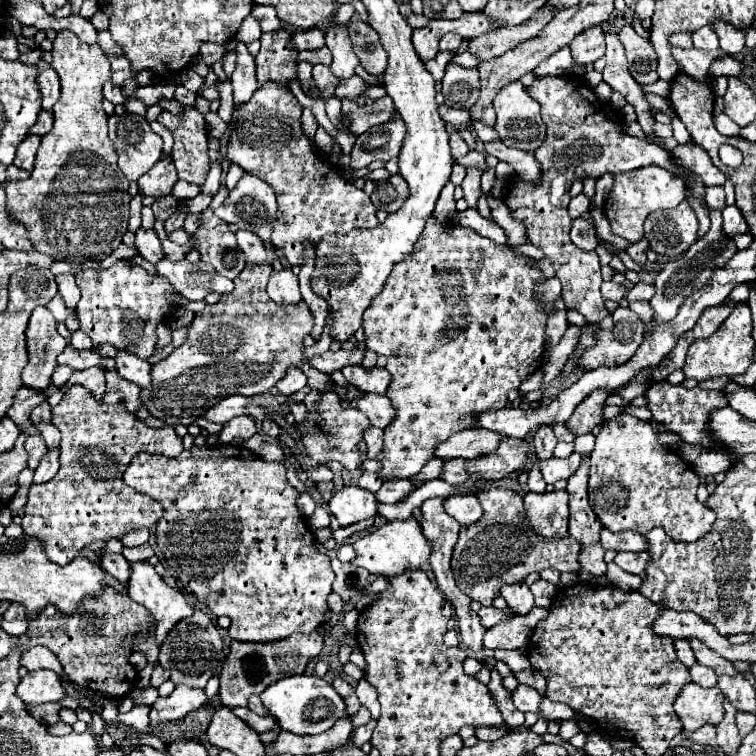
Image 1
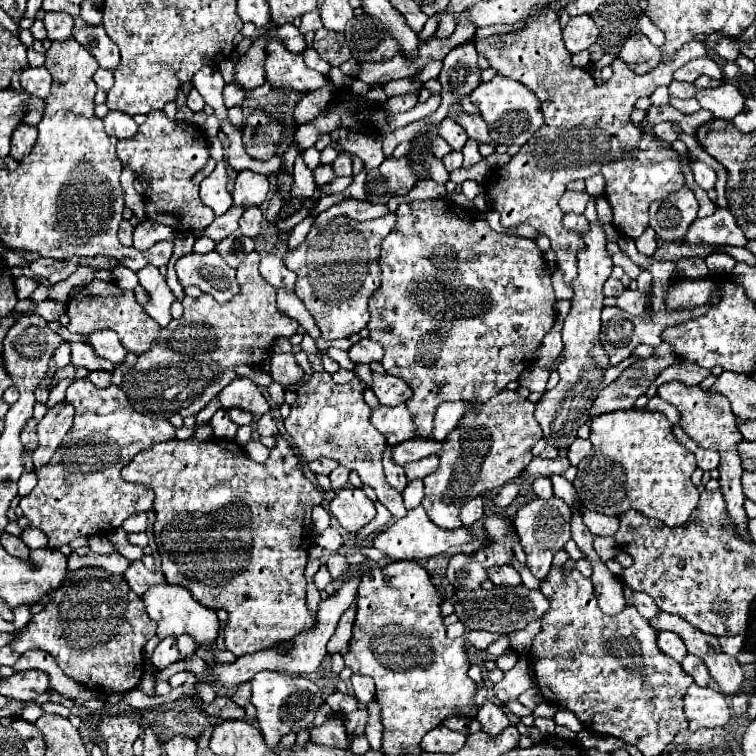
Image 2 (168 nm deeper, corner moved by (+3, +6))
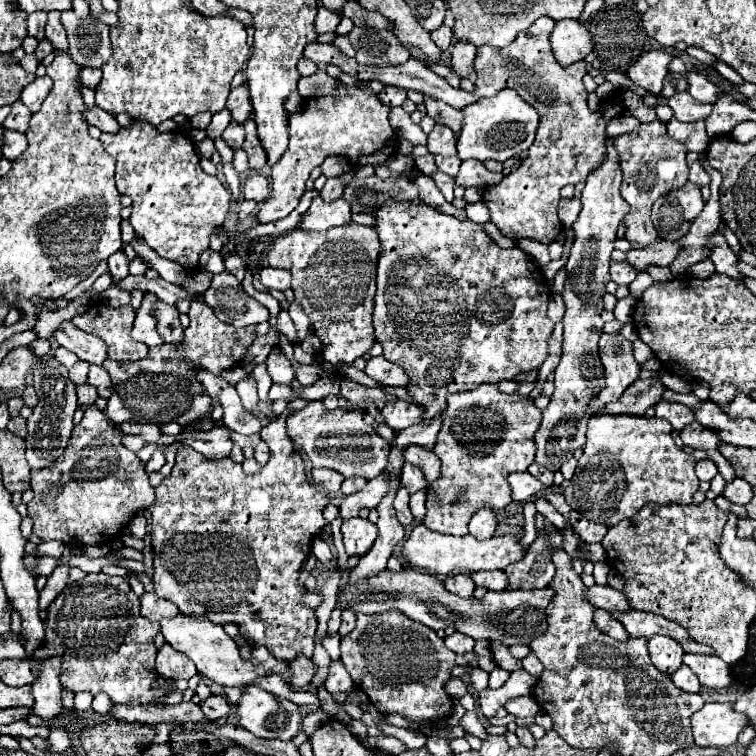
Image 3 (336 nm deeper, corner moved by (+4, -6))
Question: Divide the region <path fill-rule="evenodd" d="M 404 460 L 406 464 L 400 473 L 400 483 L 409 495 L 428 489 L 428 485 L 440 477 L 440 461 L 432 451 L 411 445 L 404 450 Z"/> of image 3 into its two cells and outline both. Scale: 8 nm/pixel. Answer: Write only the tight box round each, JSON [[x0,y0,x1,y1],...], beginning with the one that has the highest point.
[[404,445,440,485],[400,464,428,495]]

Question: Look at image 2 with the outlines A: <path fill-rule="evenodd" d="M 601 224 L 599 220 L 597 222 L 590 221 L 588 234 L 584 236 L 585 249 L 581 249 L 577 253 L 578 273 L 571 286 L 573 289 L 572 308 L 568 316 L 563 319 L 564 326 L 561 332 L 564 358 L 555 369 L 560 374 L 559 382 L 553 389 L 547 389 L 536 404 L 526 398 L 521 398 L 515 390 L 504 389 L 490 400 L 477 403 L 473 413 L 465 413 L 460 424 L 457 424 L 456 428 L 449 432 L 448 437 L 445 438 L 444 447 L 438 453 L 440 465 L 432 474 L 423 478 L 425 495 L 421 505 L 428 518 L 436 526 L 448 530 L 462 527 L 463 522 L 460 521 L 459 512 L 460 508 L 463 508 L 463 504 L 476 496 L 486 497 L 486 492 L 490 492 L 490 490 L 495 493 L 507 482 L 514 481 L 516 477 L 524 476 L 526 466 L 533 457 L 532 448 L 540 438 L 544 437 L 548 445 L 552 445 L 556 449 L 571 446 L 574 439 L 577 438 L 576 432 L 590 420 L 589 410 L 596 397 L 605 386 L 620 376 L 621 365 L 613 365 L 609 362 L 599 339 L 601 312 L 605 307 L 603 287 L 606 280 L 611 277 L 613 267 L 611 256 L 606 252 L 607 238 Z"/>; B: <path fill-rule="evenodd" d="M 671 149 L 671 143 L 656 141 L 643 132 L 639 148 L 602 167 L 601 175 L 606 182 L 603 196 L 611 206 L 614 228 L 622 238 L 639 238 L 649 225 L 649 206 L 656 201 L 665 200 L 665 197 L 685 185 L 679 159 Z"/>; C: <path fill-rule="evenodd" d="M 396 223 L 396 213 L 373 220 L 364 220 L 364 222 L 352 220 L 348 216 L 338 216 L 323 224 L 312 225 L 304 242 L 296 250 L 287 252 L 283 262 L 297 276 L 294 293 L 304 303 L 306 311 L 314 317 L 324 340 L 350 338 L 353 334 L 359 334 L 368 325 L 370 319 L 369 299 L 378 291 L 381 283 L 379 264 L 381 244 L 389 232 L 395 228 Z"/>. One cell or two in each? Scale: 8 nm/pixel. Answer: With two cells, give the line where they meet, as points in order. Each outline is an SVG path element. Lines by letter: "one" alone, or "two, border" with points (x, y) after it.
A: two, border (535, 404), (533, 418), (541, 428), (543, 436)
B: one
C: one

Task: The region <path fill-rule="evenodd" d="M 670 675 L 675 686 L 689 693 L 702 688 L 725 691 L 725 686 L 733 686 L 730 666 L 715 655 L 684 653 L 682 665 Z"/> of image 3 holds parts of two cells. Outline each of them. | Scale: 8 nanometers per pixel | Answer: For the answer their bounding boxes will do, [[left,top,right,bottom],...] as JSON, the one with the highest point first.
[[682,653,733,691],[670,664,703,693]]

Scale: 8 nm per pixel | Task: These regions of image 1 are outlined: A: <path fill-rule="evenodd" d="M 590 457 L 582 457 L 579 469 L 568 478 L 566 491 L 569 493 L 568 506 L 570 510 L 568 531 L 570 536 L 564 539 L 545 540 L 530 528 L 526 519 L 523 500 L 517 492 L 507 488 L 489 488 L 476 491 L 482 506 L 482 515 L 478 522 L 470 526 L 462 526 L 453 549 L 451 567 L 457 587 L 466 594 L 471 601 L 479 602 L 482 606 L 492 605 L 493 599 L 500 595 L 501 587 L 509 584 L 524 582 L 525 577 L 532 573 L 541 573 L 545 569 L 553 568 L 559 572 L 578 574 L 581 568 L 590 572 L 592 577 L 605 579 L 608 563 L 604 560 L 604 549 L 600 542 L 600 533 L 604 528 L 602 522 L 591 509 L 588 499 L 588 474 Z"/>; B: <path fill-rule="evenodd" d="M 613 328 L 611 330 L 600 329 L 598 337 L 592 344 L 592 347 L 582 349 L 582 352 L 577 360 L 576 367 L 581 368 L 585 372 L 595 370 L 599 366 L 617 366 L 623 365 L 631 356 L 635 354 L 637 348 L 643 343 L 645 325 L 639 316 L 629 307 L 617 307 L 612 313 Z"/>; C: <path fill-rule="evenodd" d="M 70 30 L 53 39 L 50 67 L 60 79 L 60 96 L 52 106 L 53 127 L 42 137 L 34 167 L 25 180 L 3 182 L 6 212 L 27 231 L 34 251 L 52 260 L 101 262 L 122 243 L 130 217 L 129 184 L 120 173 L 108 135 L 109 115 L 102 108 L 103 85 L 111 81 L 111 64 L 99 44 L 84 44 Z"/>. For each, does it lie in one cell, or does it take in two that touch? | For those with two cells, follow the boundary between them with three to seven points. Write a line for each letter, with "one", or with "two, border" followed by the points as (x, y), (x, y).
A: two, border (570, 534), (580, 546), (577, 561), (582, 567)
B: one
C: one

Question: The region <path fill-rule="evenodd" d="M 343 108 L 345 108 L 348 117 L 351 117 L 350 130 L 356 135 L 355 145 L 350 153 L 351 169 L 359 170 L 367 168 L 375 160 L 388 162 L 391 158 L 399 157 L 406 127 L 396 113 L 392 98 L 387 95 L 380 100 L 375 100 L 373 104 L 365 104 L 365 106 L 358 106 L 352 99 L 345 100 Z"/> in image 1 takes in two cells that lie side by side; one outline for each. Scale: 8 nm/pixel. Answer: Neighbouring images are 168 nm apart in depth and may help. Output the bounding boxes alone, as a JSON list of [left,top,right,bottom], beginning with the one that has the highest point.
[[343,95,396,135],[350,113,405,170]]

